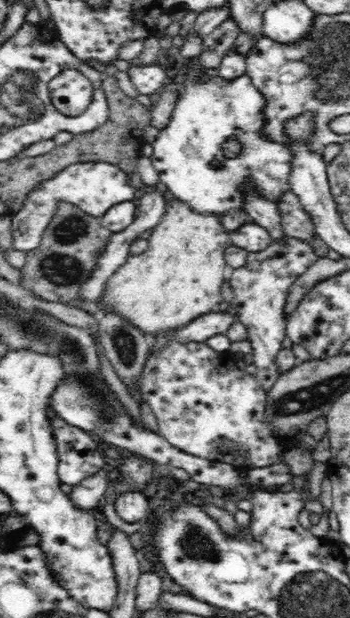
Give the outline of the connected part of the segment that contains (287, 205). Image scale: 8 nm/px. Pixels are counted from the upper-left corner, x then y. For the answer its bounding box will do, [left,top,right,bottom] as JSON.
[277,190,316,243]

